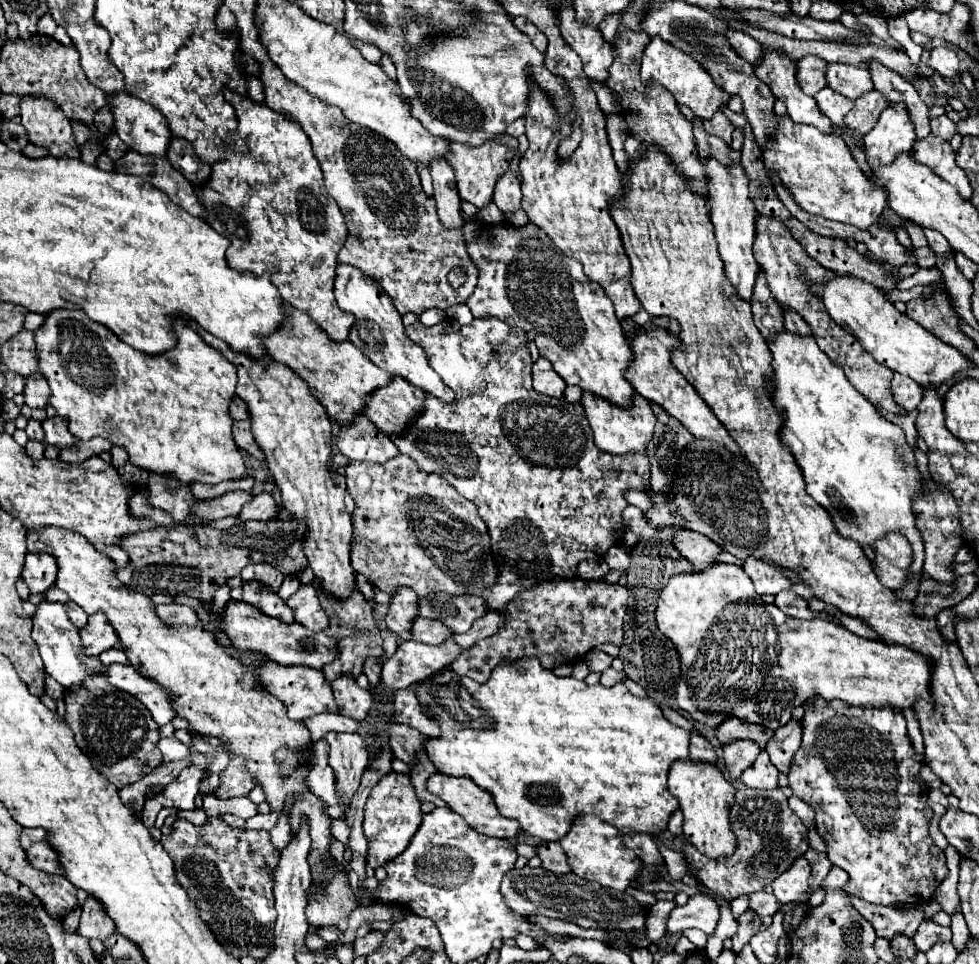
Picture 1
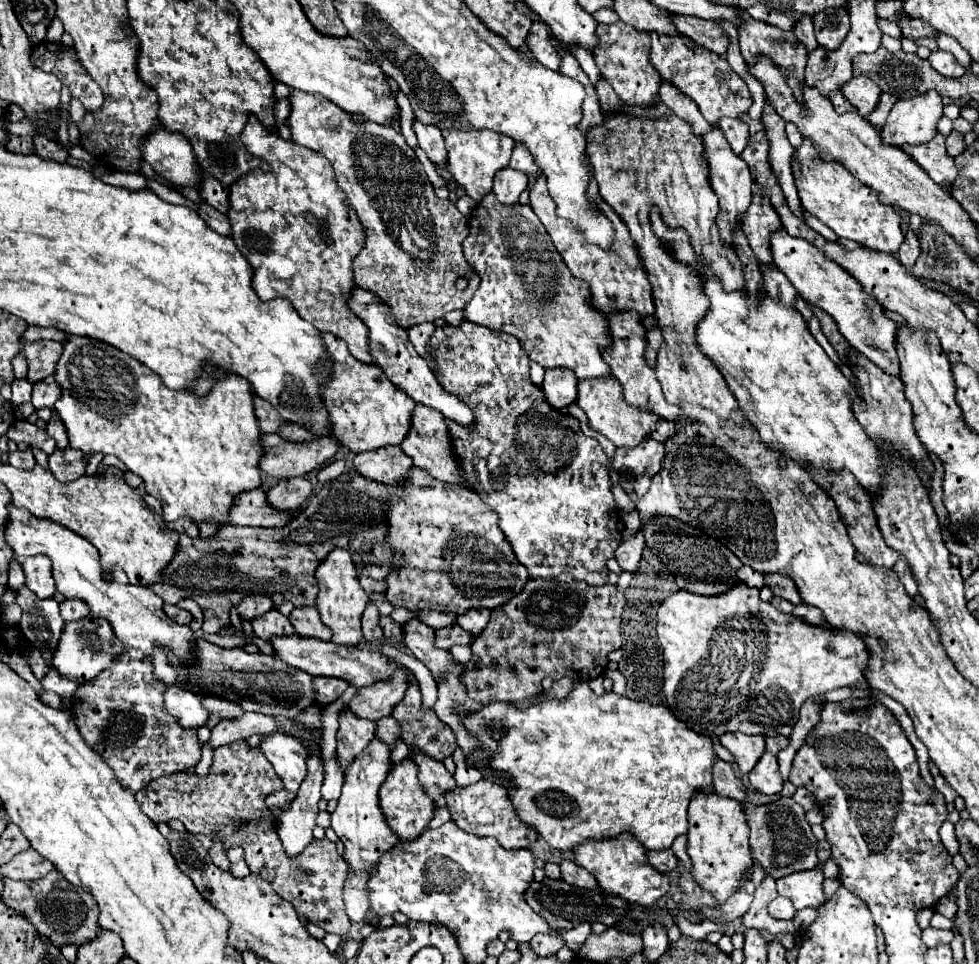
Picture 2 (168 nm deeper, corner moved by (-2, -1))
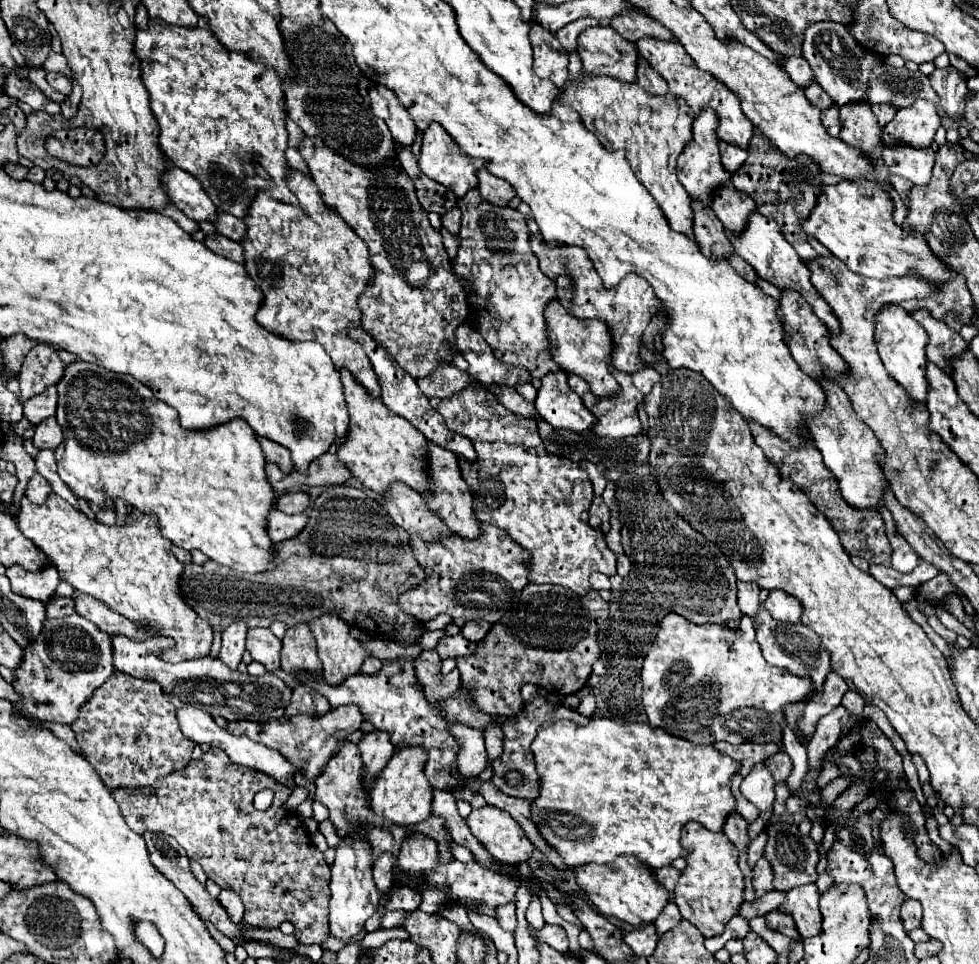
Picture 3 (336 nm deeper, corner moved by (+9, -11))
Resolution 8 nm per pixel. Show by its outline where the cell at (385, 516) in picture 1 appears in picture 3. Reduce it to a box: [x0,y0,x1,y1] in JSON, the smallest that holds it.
[399,524,531,628]

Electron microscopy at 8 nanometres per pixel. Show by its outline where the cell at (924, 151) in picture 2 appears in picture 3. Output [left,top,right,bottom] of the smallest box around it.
[881,144,935,186]

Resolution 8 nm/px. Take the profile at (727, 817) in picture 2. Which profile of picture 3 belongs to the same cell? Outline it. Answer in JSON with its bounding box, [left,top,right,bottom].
[673,822,743,938]

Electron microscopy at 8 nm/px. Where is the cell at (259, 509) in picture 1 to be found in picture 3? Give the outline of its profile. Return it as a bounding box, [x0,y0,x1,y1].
[277,492,309,514]

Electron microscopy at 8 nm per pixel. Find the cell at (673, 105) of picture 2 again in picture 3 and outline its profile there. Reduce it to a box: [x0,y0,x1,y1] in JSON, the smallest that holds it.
[637,56,667,94]

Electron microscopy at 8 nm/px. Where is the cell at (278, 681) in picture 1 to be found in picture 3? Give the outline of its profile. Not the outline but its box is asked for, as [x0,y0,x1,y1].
[111,634,291,722]

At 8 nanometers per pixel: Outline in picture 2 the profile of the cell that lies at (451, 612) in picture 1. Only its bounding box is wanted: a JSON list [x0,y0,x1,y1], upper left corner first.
[456,608,490,636]

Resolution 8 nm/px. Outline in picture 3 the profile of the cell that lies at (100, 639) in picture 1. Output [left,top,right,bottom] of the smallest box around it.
[13,614,113,724]

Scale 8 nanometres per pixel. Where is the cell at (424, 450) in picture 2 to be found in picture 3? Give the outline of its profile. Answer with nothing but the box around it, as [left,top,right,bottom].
[423,442,481,540]

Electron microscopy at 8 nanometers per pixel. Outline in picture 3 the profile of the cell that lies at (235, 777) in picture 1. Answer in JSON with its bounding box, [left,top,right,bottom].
[111,748,329,944]

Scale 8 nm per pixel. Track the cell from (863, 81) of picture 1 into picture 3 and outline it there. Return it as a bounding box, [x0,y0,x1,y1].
[839,106,883,158]

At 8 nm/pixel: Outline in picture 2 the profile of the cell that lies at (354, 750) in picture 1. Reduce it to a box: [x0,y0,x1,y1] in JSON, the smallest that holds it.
[332,738,398,922]

